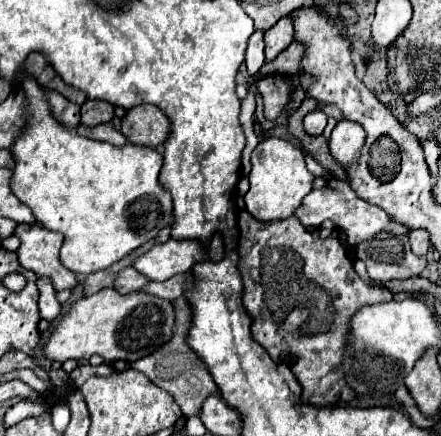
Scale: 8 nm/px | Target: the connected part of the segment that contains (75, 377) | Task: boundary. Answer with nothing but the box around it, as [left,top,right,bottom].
[70,364,113,388]

